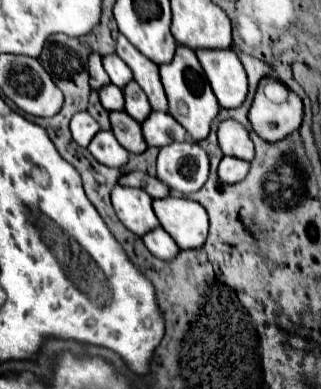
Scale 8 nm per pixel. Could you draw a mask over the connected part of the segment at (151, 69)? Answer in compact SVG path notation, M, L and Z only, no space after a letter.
M122 34L118 36L118 44L116 44L116 54L132 68L134 72L134 80L140 84L140 88L146 92L152 110L168 110L168 100L166 100L166 92L164 86L160 82L160 72L158 66L152 64L150 58L144 58L144 54L140 54L140 50L136 50L128 38L124 38Z

